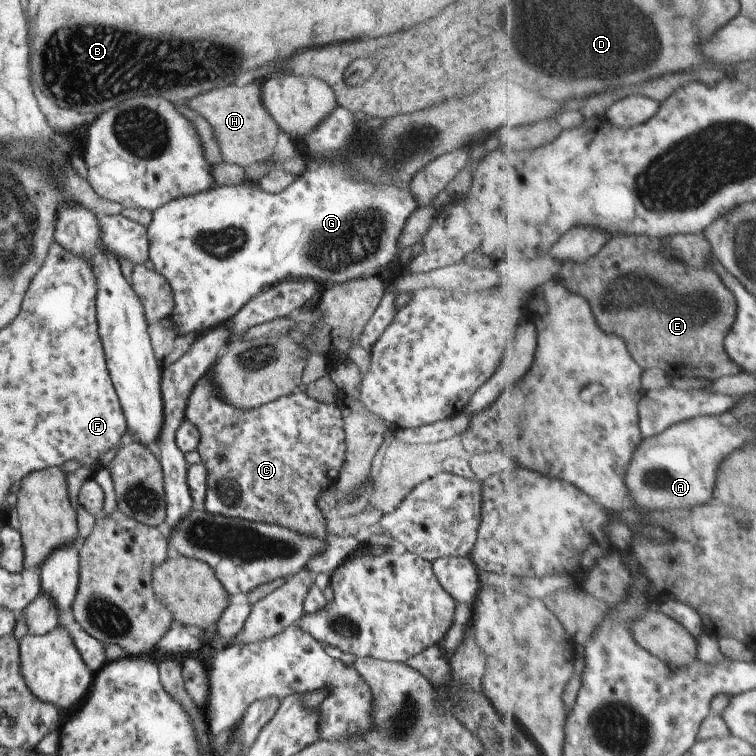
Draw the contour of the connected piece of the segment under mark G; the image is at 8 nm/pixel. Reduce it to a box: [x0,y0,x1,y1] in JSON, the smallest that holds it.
[147,106,418,338]

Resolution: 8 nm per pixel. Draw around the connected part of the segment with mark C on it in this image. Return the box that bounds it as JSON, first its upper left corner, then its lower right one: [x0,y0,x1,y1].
[185,370,360,573]

